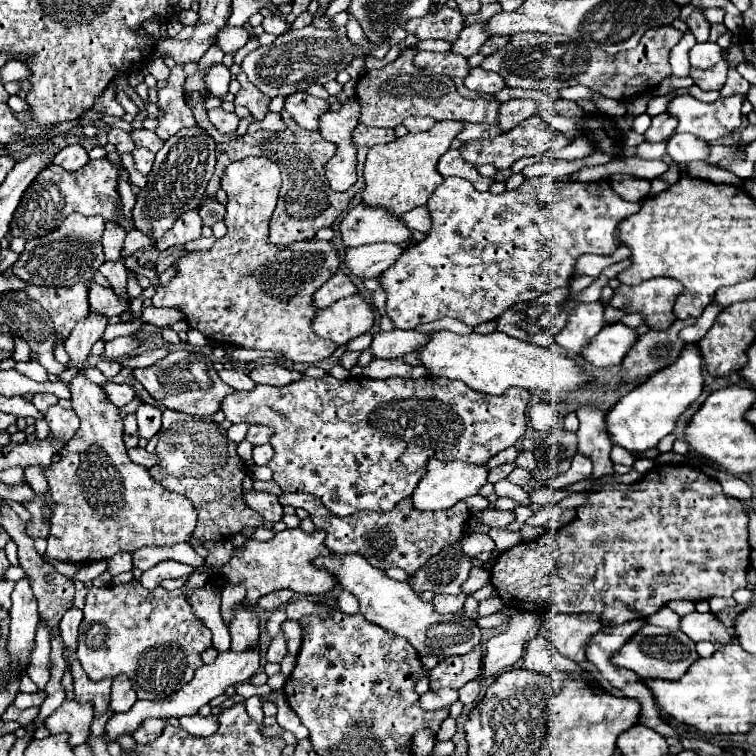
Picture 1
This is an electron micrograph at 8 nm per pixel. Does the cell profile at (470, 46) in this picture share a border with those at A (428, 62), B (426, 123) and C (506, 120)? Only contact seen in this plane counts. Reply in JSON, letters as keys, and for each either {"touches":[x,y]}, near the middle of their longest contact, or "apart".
{"A":{"touches":[457,54]},"B":"apart","C":"apart"}

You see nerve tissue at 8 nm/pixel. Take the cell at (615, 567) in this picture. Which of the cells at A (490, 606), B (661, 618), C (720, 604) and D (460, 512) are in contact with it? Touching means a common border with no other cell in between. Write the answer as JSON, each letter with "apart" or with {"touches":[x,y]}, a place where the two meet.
{"A":{"touches":[501,600]},"B":{"touches":[656,612]},"C":{"touches":[720,596]},"D":"apart"}

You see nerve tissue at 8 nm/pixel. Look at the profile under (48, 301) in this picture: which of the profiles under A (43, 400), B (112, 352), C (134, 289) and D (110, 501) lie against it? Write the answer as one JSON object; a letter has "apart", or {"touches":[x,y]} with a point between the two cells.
{"A":"apart","B":"apart","C":"apart","D":{"touches":[75,325]}}

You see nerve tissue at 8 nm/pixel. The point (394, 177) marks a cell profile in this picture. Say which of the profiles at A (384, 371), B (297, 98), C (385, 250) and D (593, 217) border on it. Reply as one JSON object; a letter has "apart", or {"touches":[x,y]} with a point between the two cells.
{"A":"apart","B":"apart","C":"apart","D":{"touches":[433,192]}}

